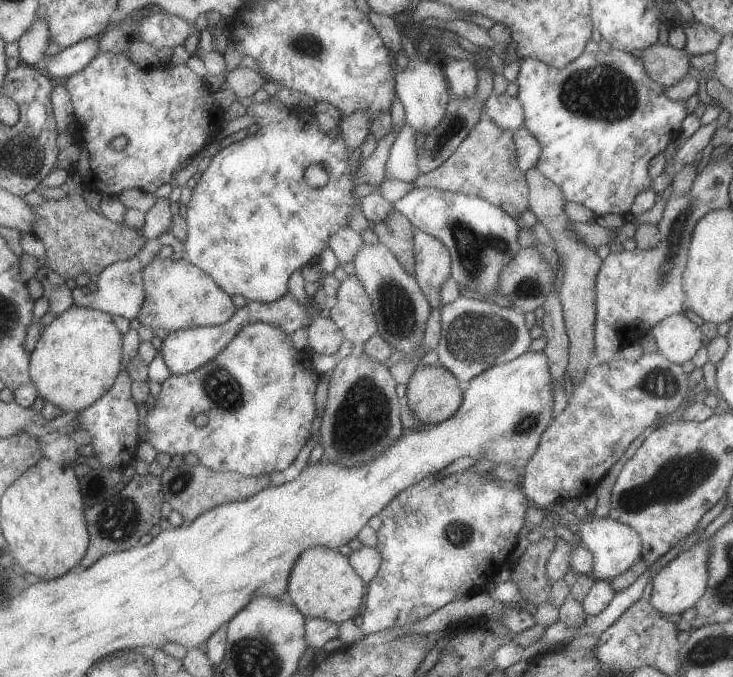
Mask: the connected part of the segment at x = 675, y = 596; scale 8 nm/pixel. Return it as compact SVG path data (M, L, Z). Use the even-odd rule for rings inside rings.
M711 538L708 541L702 542L701 544L696 544L693 547L691 547L687 551L681 551L678 556L674 557L670 562L666 563L658 573L656 573L654 579L653 579L653 586L652 586L652 593L651 593L651 598L650 598L650 604L656 609L659 610L663 615L666 614L682 614L685 610L688 610L690 607L694 607L695 604L698 602L698 599L706 592L706 587L707 587L707 580L709 577L709 572L707 569L707 562L708 562L708 557L709 557L709 542L711 541Z

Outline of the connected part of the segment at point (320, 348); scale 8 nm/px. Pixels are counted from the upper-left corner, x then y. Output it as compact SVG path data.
M327 314L314 315L307 329L311 352L336 356L345 341L343 332Z

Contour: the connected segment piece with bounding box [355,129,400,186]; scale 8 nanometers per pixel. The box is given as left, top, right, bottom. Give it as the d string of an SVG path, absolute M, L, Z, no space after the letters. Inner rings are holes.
M391 129L386 136L377 139L377 148L373 154L364 159L362 167L358 167L355 183L368 183L374 186L380 186L384 180L386 172L386 163L388 162L393 142L398 136L400 130Z

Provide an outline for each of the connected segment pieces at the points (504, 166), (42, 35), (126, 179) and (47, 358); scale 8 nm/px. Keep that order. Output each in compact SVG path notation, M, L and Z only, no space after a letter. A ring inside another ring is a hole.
M486 116L476 123L470 134L442 166L422 173L414 185L480 197L515 219L529 208L529 186L525 172L518 166L513 132L500 128Z
M41 18L36 19L17 41L21 63L40 68L44 62L48 44L51 42L47 23Z
M103 52L98 53L98 56L96 56L86 68L78 72L78 74L73 74L66 78L63 81L63 85L71 96L76 118L76 128L79 123L83 126L80 134L76 134L80 155L78 161L73 166L72 172L84 177L84 189L89 191L94 190L102 195L112 196L116 194L116 196L118 196L124 189L140 189L149 193L156 192L162 184L169 183L170 180L172 180L172 177L182 168L182 164L184 164L186 160L191 160L195 155L198 155L205 146L213 142L225 121L225 110L220 103L214 99L212 88L207 86L204 78L198 76L198 74L186 64L174 65L173 68L170 68L170 66L140 68L130 60L130 57L126 53ZM116 136L126 136L129 140L129 144L122 151L115 151L111 146L112 139L116 138Z
M73 304L46 326L31 352L29 373L35 384L36 396L40 396L46 403L60 407L64 413L68 411L79 413L102 398L102 395L105 395L114 386L118 373L124 370L122 351L123 334L120 333L108 312Z

